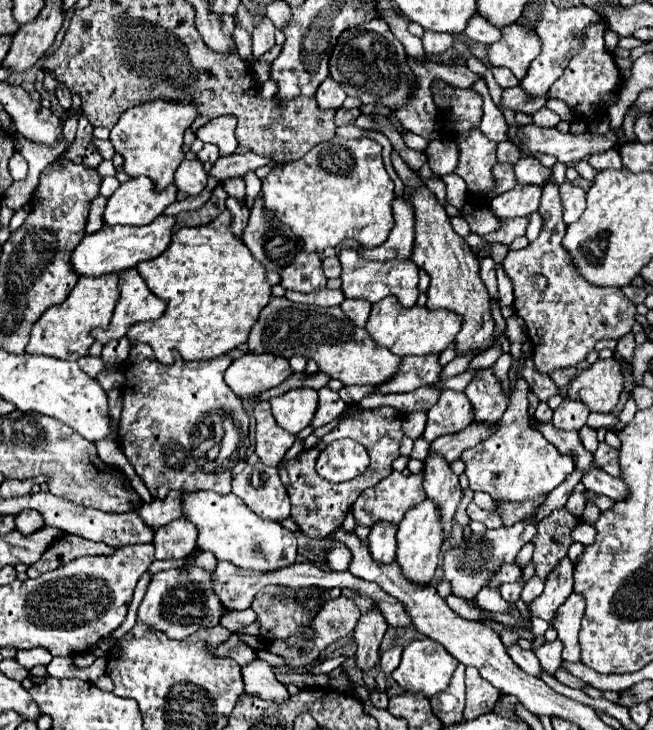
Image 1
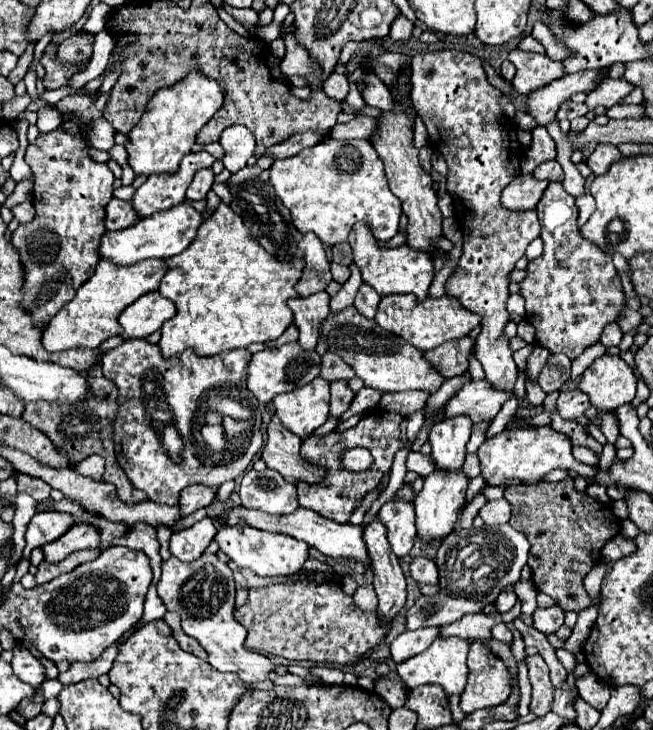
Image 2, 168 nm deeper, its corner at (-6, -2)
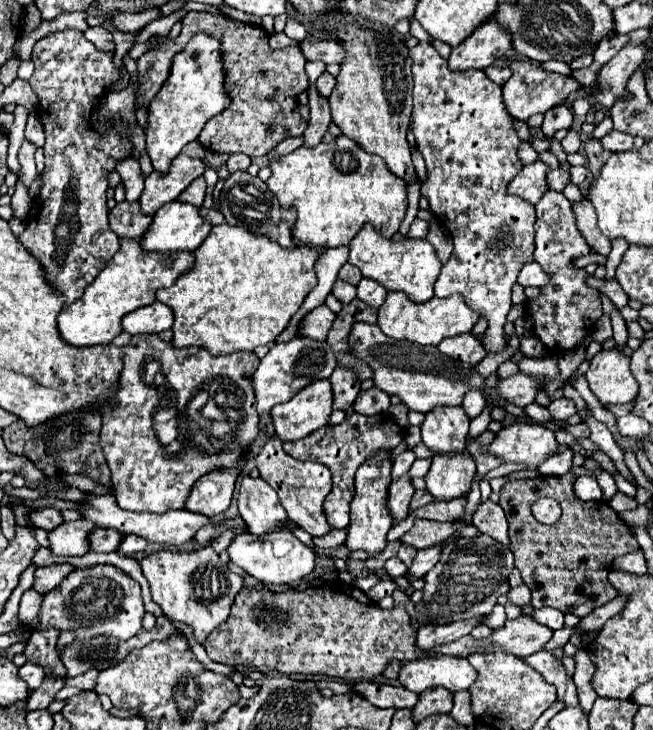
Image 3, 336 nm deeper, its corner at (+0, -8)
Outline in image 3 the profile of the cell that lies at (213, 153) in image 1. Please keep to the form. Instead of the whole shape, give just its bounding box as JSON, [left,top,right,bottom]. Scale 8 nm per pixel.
[139,154,205,216]

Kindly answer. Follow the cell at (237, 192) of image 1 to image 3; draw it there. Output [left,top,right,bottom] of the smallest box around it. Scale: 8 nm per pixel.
[269,136,303,162]

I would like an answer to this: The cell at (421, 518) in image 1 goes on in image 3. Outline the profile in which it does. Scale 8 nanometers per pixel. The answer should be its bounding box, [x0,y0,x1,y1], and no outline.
[425,452,475,500]

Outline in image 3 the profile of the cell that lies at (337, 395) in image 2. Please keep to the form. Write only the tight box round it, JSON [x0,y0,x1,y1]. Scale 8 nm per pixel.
[331,368,361,410]

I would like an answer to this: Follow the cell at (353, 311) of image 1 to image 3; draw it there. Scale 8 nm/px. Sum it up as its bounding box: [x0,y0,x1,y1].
[357,278,387,308]

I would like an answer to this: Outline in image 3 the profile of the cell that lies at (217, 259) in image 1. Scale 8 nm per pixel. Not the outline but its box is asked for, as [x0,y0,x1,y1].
[157,226,321,356]

